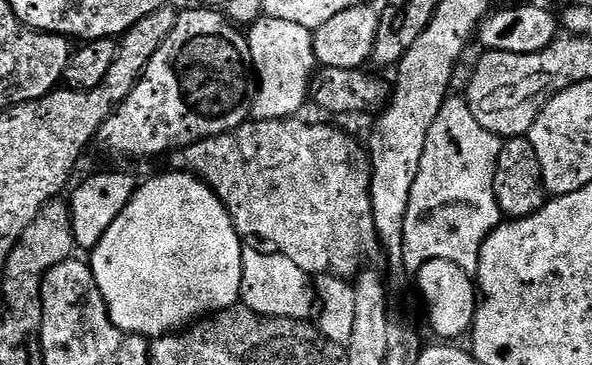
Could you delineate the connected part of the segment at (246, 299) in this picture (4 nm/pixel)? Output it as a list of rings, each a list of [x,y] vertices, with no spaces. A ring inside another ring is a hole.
[[[247,249],[243,252],[242,306],[273,319],[310,320],[311,306],[317,303],[312,280],[284,255],[263,251]]]

